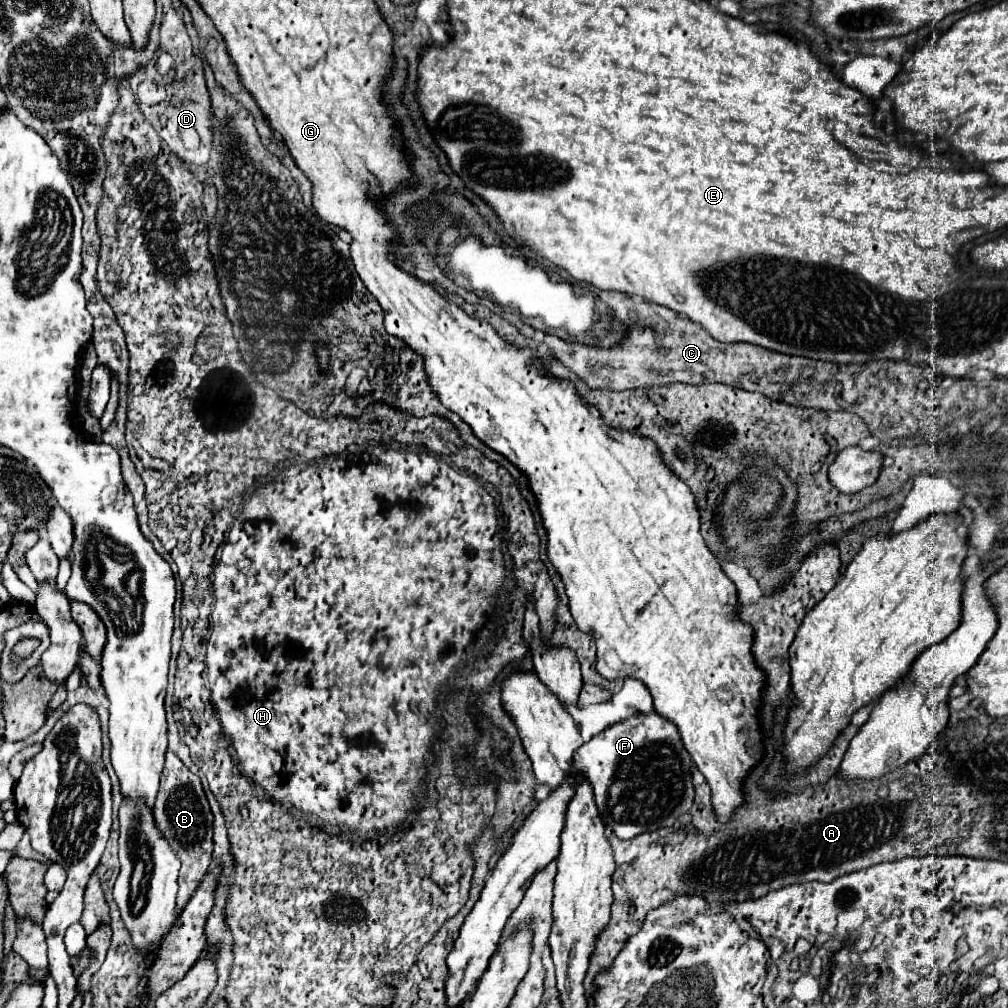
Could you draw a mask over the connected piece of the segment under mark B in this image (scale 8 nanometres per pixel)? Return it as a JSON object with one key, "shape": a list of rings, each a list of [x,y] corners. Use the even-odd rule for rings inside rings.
{"shape":[[[167,751],[165,757],[165,769],[163,769],[163,781],[159,787],[159,797],[153,809],[155,827],[165,837],[169,847],[177,853],[181,859],[181,871],[179,871],[179,893],[177,893],[177,909],[175,915],[185,909],[185,905],[191,901],[193,893],[201,885],[203,877],[209,871],[211,857],[213,857],[213,813],[209,809],[201,779],[193,775],[183,761],[173,753]]]}

